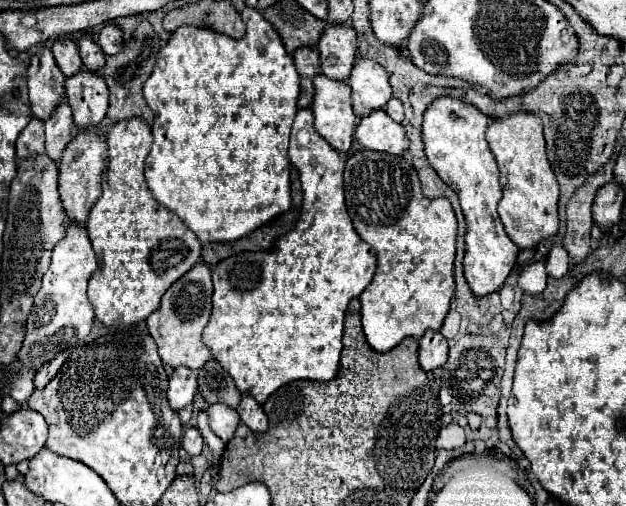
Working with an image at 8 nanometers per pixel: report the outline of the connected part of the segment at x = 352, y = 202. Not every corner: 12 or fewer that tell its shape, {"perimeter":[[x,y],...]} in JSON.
{"perimeter":[[359,150],[345,204],[377,252],[369,346],[439,330],[457,218],[403,156]]}

